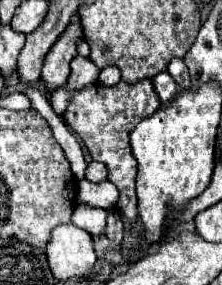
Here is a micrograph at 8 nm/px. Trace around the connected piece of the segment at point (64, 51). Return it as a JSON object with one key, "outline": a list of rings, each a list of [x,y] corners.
{"outline":[[[74,17],[62,37],[54,43],[50,53],[46,55],[44,69],[42,69],[42,83],[46,85],[48,91],[54,91],[62,85],[66,85],[68,75],[70,75],[70,61],[78,55],[76,45],[84,39],[80,19]]]}

